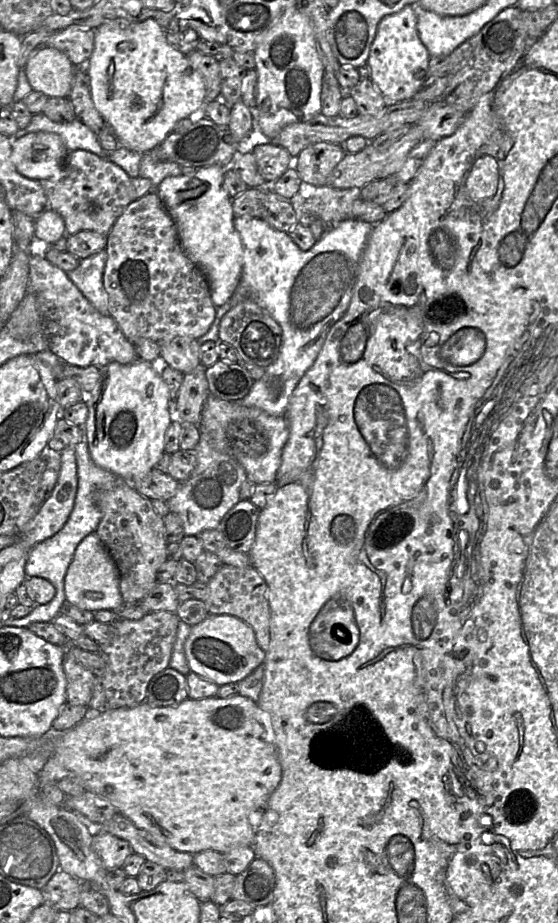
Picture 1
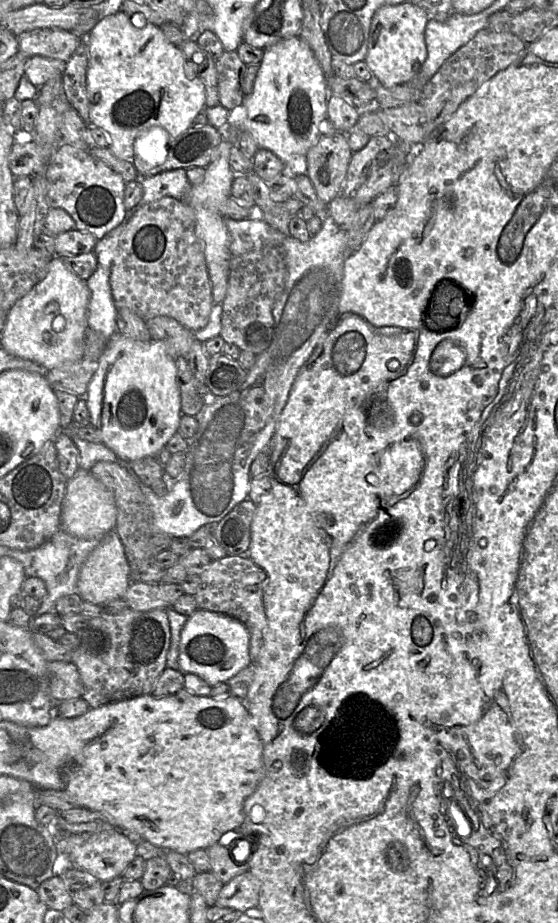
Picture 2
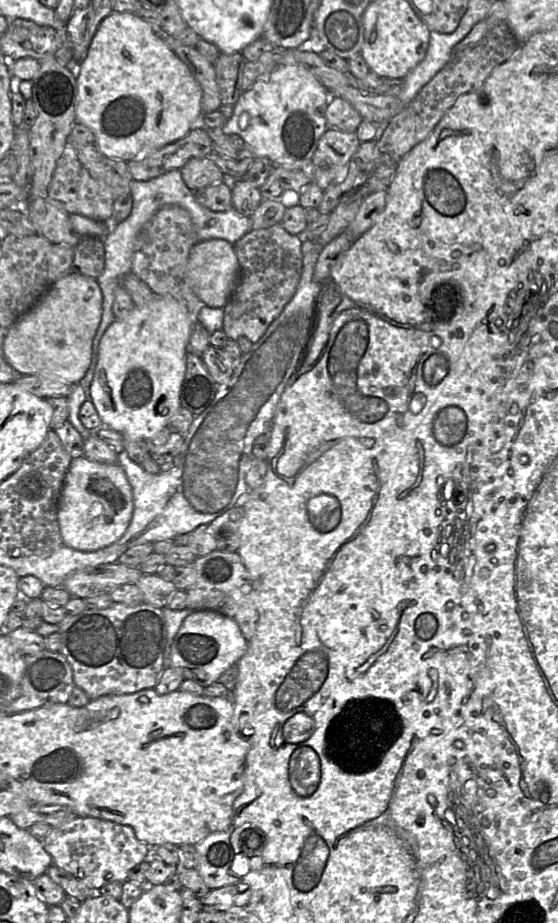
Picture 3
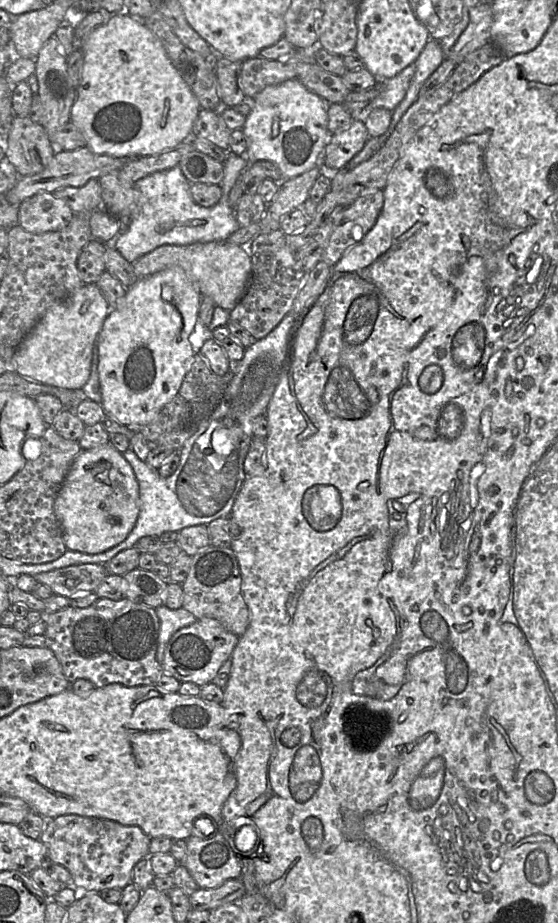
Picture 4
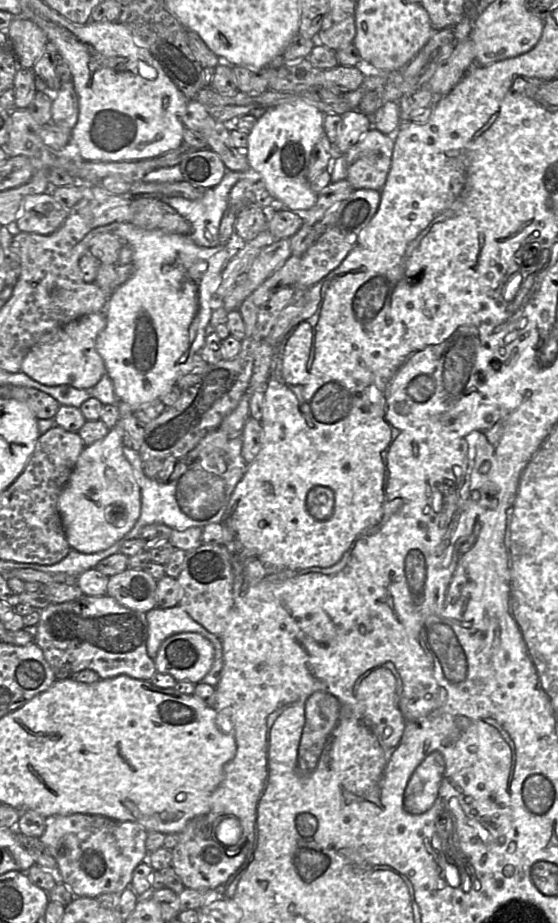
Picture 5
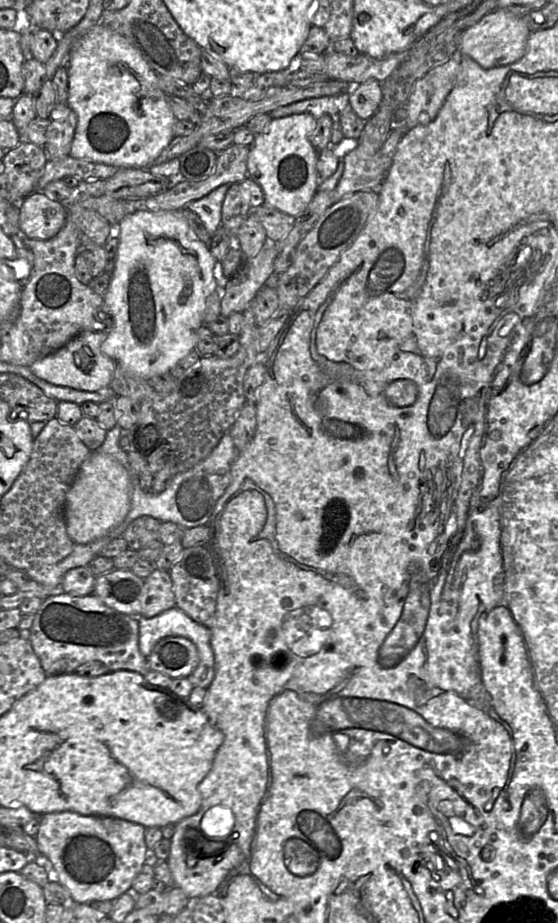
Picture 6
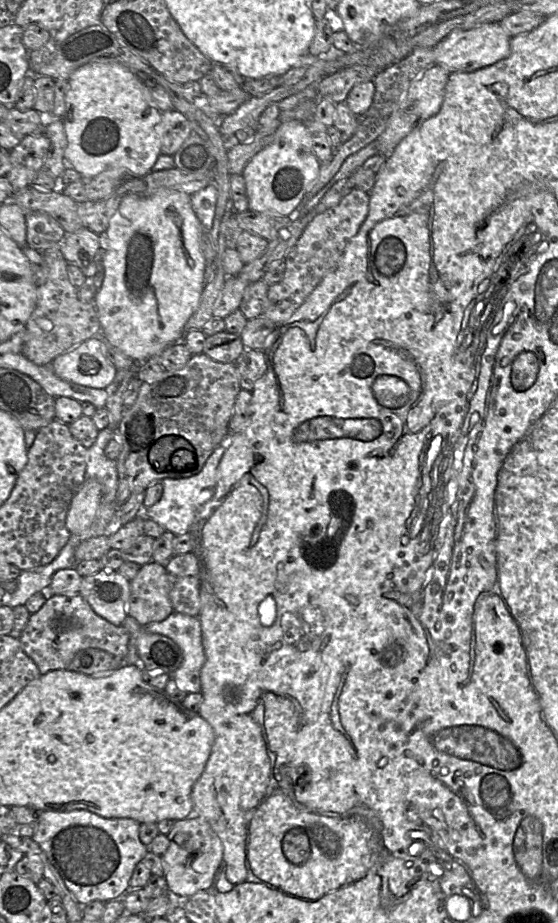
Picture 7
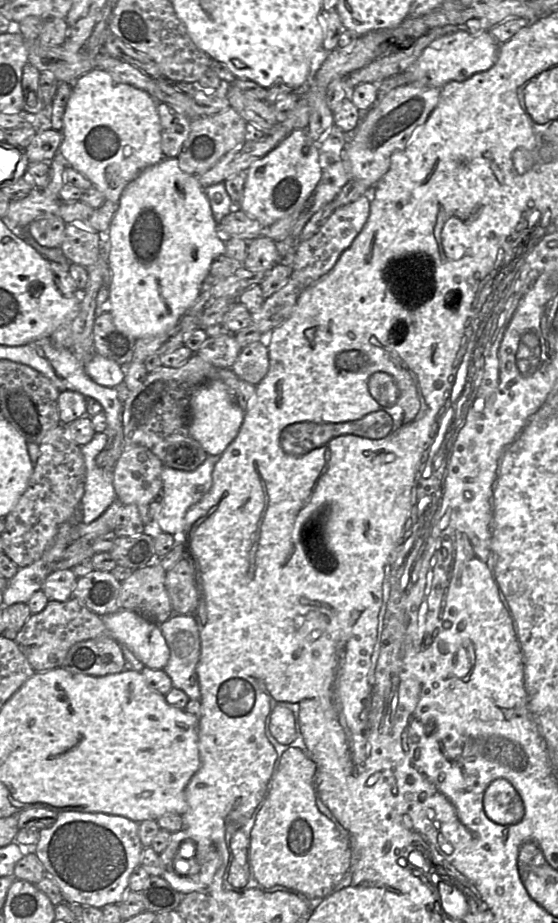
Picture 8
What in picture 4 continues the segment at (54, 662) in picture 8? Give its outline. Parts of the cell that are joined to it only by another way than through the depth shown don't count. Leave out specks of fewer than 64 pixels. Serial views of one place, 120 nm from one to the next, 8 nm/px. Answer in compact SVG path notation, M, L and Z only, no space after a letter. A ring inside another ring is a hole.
M98 598L86 608L71 605L53 613L44 613L46 647L61 664L70 682L87 679L95 688L110 684L127 687L157 685L164 673L156 659L160 621L156 609L127 598Z

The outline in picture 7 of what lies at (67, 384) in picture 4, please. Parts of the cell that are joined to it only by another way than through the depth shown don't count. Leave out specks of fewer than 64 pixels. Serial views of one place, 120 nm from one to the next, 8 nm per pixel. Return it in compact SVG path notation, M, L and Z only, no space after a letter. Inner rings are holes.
M101 337L82 342L57 356L50 365L61 379L92 388L105 389L117 374Z

